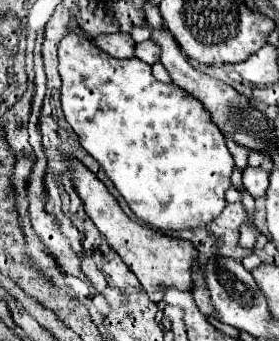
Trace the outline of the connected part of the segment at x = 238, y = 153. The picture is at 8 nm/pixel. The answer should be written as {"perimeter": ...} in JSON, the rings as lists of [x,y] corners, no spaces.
{"perimeter":[[[225,139],[225,141],[227,141],[227,147],[229,147],[229,151],[231,151],[233,159],[235,159],[235,167],[237,167],[239,171],[243,171],[243,169],[247,167],[247,153],[249,153],[249,151],[245,151],[243,147],[237,147],[231,139]]]}

